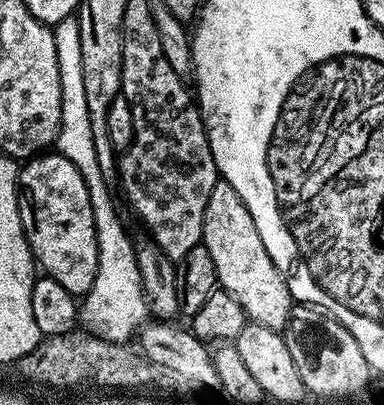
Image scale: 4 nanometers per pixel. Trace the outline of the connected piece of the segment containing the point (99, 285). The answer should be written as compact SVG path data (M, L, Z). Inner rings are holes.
M71 16L62 19L52 29L52 34L54 35L54 51L58 51L58 75L62 83L62 123L58 127L54 149L66 159L70 159L70 163L74 163L74 167L78 167L78 175L82 175L82 179L86 183L86 191L90 191L90 207L94 211L94 227L98 243L98 271L94 275L94 283L90 287L90 291L83 294L82 300L79 302L78 321L85 333L92 333L95 337L101 337L107 341L128 343L137 336L140 326L145 324L150 317L148 301L144 298L144 288L138 271L136 246L133 238L128 238L128 233L124 230L119 215L116 214L116 205L112 202L111 195L108 194L109 182L102 179L102 167L98 167L93 128L90 125L90 112L86 103L85 84L82 80L82 35L77 18Z

